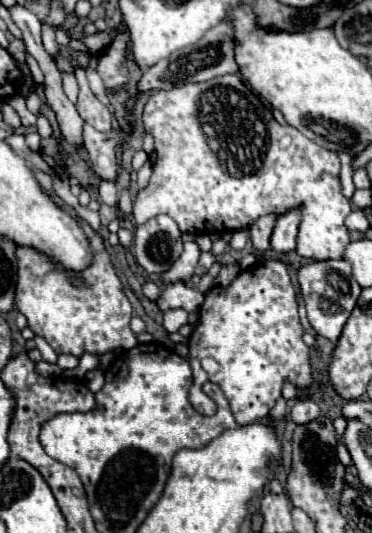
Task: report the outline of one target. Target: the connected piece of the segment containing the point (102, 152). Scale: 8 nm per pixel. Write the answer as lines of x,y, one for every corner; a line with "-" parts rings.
129,97
125,103
125,123
127,127
113,127
107,133
95,131
91,125
85,125
83,139
89,163
95,175
103,181
117,181
119,163
117,163
117,149
125,149
129,143
131,133
135,131
135,97

